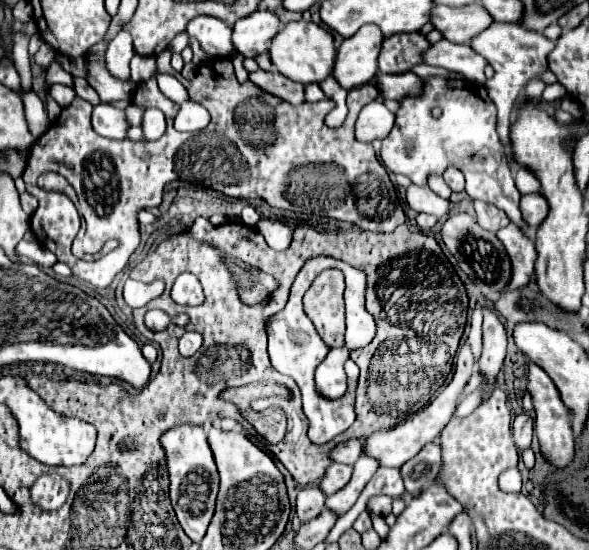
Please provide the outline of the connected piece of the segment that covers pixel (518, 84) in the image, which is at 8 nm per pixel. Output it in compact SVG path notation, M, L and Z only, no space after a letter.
M493 22L493 26L489 26L489 30L481 32L477 38L473 38L471 46L477 48L477 52L481 56L485 56L489 60L489 64L495 68L495 76L485 82L485 88L489 92L489 98L497 106L497 132L499 132L503 148L507 152L509 166L511 166L511 170L517 170L517 160L511 156L511 142L509 142L511 116L513 116L513 110L515 110L527 82L533 78L539 78L549 68L547 56L555 48L555 42L545 38L541 32L527 30L523 26L513 26L507 22L505 24Z

